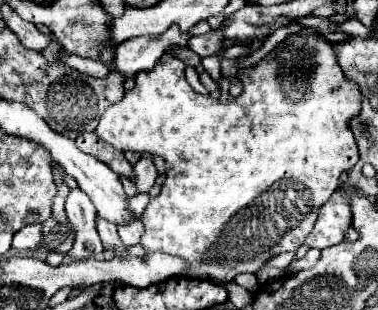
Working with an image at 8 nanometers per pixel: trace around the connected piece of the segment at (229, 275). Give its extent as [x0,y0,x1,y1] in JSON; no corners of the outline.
[97,31,361,283]

